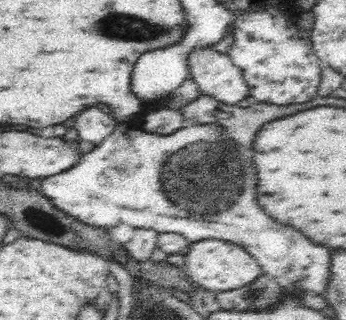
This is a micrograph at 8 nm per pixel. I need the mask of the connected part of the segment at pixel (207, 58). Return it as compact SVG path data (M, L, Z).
M214 46L193 47L187 55L187 70L200 92L222 102L236 104L249 95L242 70L232 62L228 52Z

